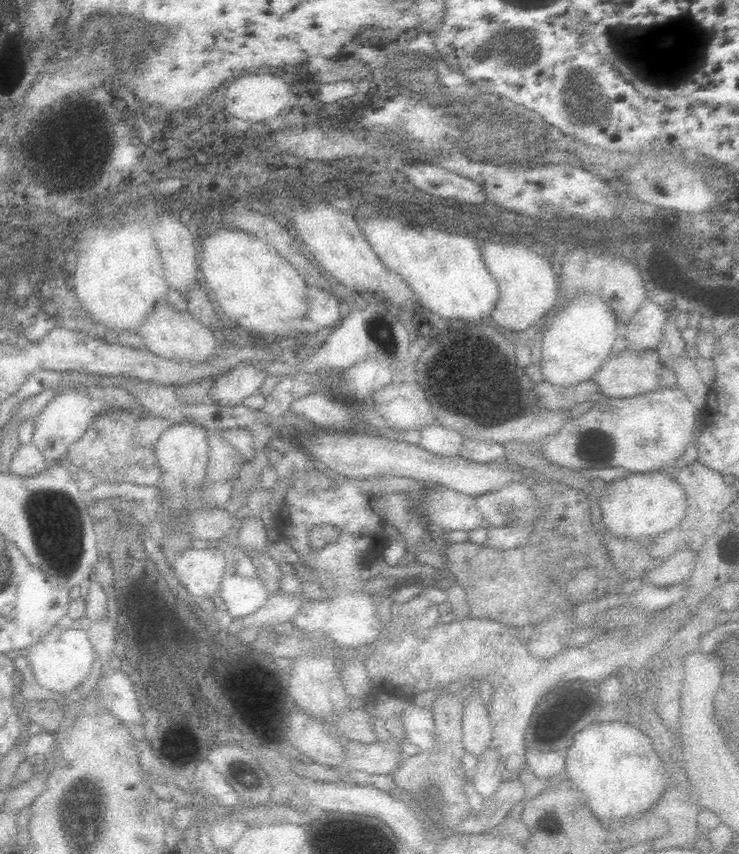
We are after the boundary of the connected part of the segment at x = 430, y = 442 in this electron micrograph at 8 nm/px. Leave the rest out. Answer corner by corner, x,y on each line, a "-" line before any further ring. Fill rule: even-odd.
430,424
422,428
420,446
438,454
438,456
456,456
462,446
462,436
454,429
444,428
440,424

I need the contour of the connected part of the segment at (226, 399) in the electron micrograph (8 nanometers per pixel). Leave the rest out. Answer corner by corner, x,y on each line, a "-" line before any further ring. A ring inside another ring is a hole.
238,366
228,374
216,378
212,396
218,404
240,404
262,386
264,378
266,372
260,366

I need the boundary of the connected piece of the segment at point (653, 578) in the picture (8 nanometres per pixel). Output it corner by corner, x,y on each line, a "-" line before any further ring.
682,548
676,552
676,556
668,558
668,562
660,564
658,570
648,572
642,578
630,580
626,584
656,584
656,586
670,586
670,584
680,584
690,578
690,572
694,570
696,562
696,552
690,548

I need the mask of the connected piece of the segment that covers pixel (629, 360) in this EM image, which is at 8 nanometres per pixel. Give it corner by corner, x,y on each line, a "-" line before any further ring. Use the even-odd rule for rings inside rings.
622,352
618,356
610,356
604,366
594,374
596,386
606,396
630,398
638,394
652,392
660,388
660,362
658,352
648,352
646,356
638,356
634,352

